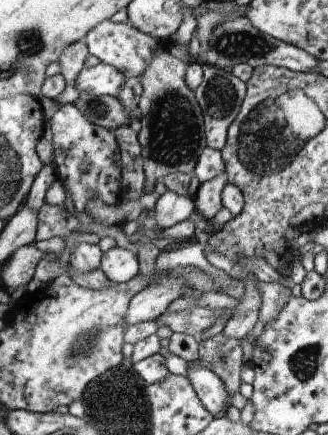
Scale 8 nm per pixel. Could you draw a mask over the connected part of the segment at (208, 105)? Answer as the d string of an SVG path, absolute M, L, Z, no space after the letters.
M203 65L203 72L203 81L195 93L198 105L203 113L204 138L209 148L221 151L227 142L229 127L237 118L241 101L245 98L246 84L235 77L231 71L213 65Z

